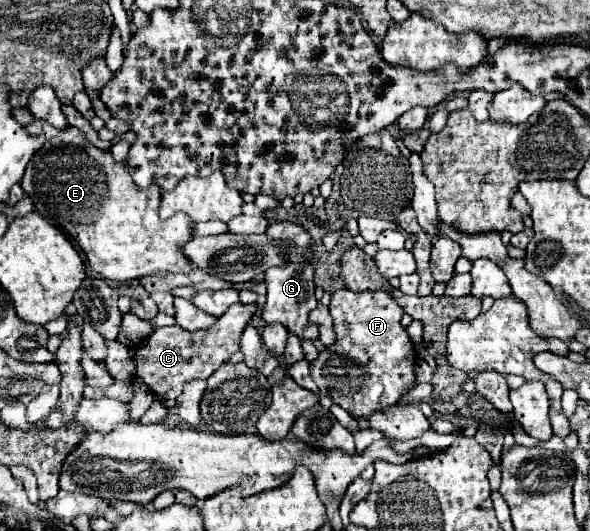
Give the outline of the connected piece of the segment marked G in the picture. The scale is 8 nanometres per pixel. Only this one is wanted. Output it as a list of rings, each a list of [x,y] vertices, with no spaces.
[[[278,221],[272,223],[266,229],[266,237],[272,237],[272,241],[292,241],[292,245],[296,245],[296,249],[292,249],[292,257],[288,257],[288,265],[280,265],[280,267],[272,267],[266,269],[264,273],[264,283],[268,285],[268,301],[262,309],[262,319],[266,323],[282,323],[284,327],[288,327],[290,333],[298,335],[298,337],[306,337],[306,339],[316,339],[318,337],[318,327],[312,325],[308,321],[308,313],[312,309],[316,309],[318,301],[314,297],[314,267],[310,261],[306,261],[306,247],[310,243],[308,233],[304,231],[302,225],[290,223],[290,221]]]

